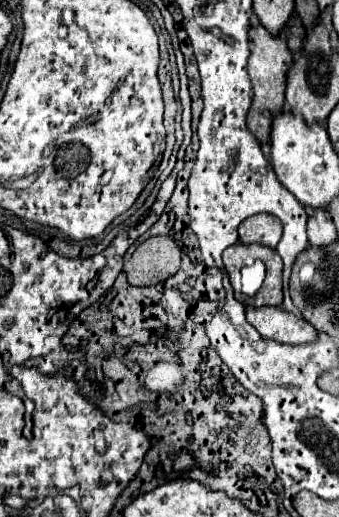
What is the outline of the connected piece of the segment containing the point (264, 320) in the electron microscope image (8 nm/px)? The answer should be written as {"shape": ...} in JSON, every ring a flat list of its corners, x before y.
{"shape":[[246,306,246,320,264,336,282,344,304,344,316,340,318,332,304,318,282,310,280,306]]}

